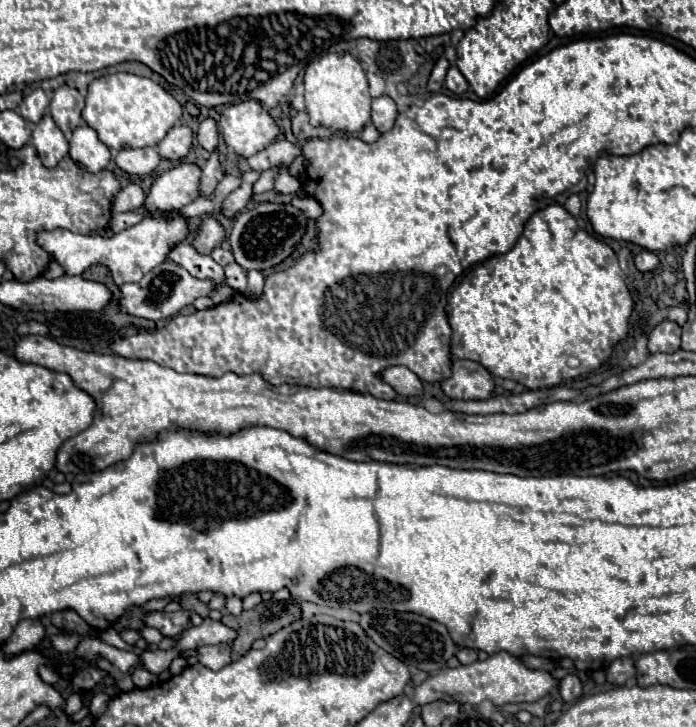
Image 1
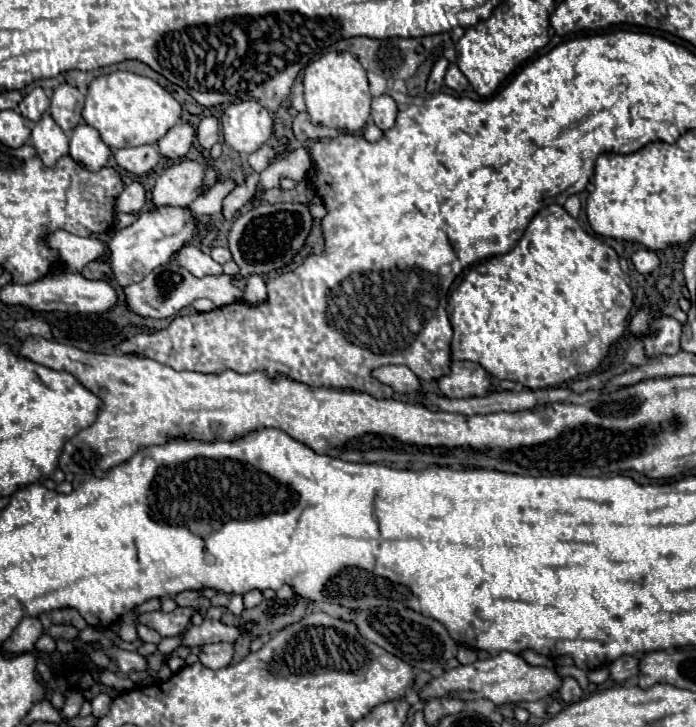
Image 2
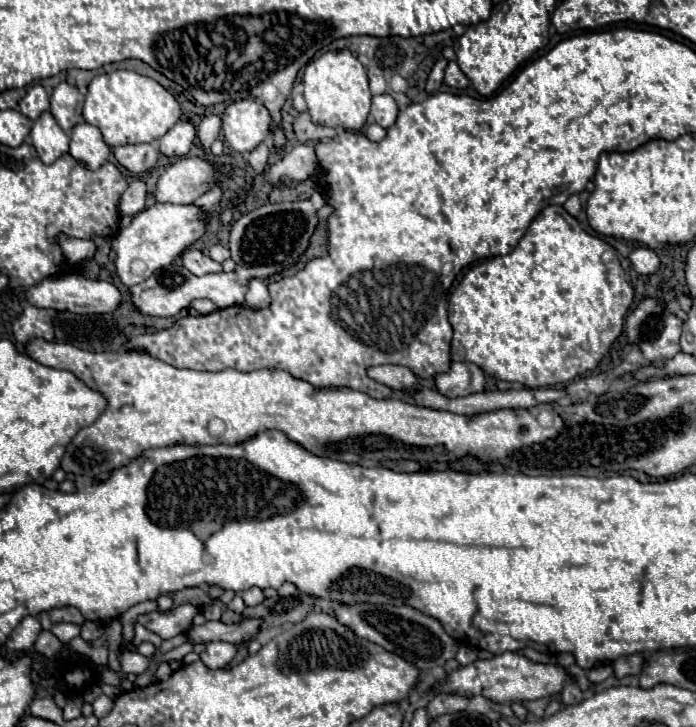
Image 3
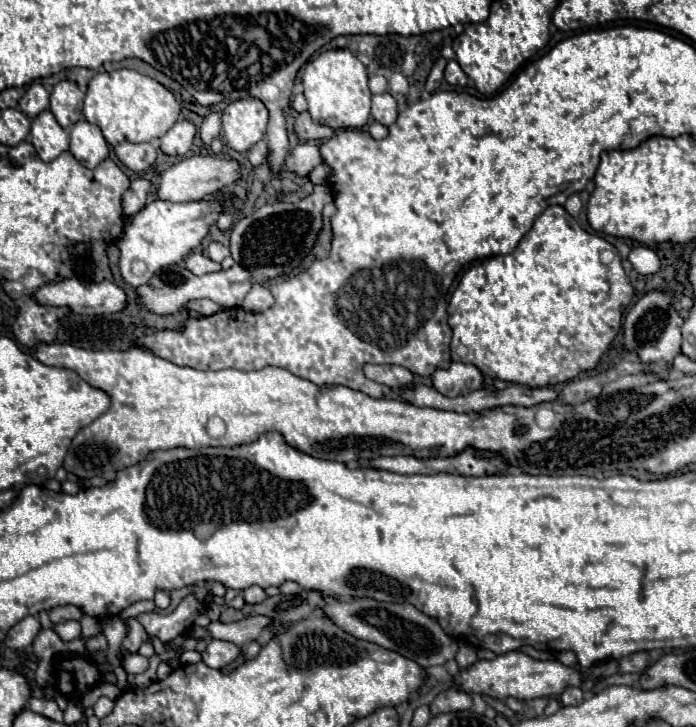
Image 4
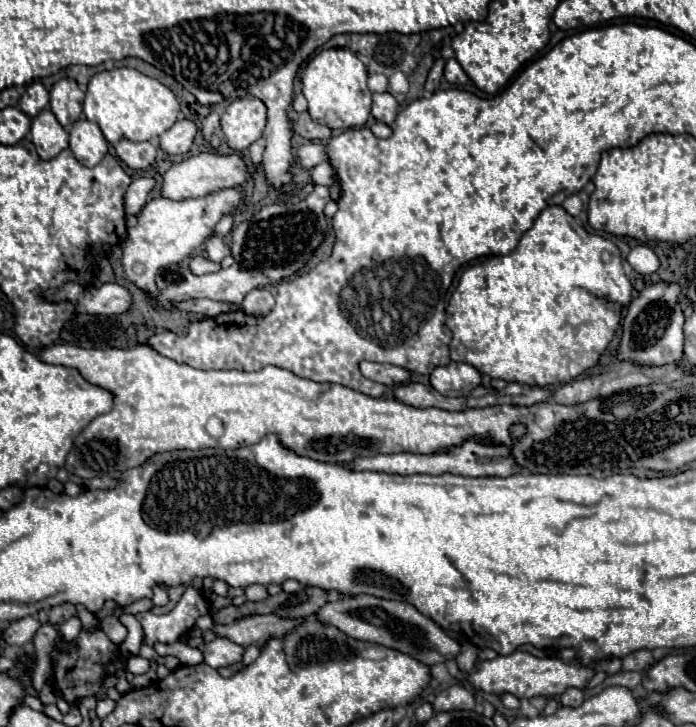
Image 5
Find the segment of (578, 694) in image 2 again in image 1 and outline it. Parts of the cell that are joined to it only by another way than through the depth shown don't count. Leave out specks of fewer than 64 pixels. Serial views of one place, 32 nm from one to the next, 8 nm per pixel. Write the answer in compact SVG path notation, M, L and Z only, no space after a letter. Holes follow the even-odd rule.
M568 674L562 682L560 682L560 694L564 698L564 702L574 702L580 698L582 694L582 682L576 674Z

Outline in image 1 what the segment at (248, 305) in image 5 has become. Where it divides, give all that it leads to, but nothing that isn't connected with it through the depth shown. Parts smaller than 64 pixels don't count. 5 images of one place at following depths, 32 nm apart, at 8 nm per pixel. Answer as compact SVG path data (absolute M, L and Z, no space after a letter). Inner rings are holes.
M248 270L248 288L246 292L252 292L252 296L260 296L260 288L264 284L264 274L258 270Z

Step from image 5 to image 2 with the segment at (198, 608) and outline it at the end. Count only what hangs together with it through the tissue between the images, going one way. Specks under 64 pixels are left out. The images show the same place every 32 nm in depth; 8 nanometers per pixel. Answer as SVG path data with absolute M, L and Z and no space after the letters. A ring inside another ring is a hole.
M176 608L170 614L166 614L166 612L146 612L146 614L138 616L140 624L146 624L148 628L154 628L156 632L160 632L160 636L182 634L188 628L190 618L192 618L190 608Z

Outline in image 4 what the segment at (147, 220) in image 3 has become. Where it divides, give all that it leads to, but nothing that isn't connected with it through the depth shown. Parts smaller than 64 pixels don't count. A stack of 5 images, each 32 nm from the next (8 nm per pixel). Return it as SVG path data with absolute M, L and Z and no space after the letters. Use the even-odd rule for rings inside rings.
M156 200L148 204L144 210L140 210L132 224L124 226L122 236L114 242L116 248L120 250L120 274L122 280L130 286L140 286L146 284L152 274L160 266L168 266L174 262L180 262L188 252L192 252L202 238L208 234L208 228L218 220L222 212L220 200L216 202L188 202L188 204L174 204L174 202L162 202ZM138 260L138 274L132 272L132 264Z

